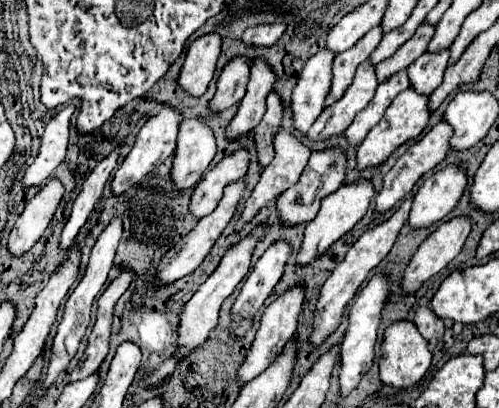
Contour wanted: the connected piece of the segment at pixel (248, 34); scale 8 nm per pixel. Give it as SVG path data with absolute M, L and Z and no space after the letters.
M285 23L251 27L243 33L243 43L253 45L253 47L271 47L277 43L277 39L283 35L283 31L285 31Z

